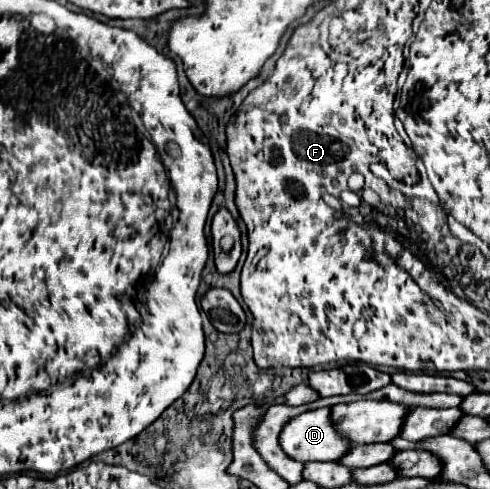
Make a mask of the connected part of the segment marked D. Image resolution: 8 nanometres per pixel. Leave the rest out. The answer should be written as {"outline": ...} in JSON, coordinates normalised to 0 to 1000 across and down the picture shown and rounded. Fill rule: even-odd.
{"outline":[[[671,834],[622,843],[582,867],[573,883],[573,912],[594,937],[614,945],[692,945],[716,920],[716,904],[688,883]]]}

